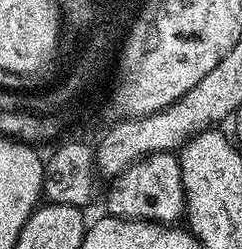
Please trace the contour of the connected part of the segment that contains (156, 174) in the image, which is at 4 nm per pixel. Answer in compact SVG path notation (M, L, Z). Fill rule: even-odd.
M174 152L151 153L124 169L118 177L110 182L111 190L107 193L106 212L113 217L120 217L126 221L154 221L156 223L175 223L184 216L187 196L183 193L183 180L181 179L181 167L179 158Z

